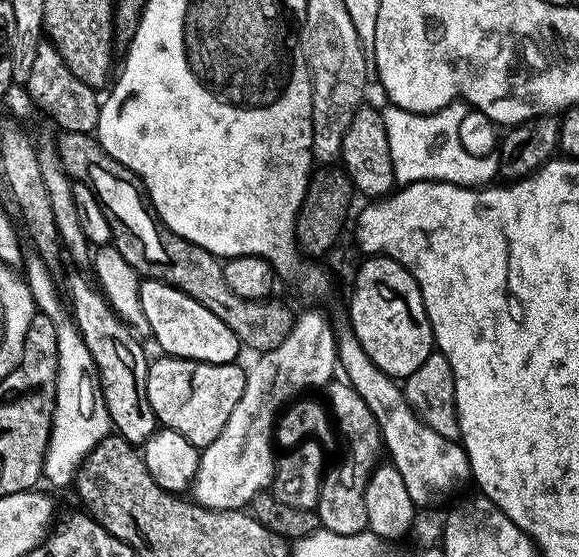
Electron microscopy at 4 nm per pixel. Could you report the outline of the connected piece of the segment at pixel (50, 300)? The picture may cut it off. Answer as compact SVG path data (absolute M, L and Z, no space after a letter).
M29 256L22 265L22 276L30 287L30 295L34 295L37 310L50 323L54 323L54 331L58 331L58 375L56 376L56 402L52 416L52 434L48 440L48 450L44 456L45 482L52 485L71 486L74 474L85 455L104 437L109 436L113 423L108 417L106 403L100 386L98 367L90 356L90 351L73 321L71 312L66 308L66 301L60 298L56 290L56 281L52 278L53 270L40 257Z

